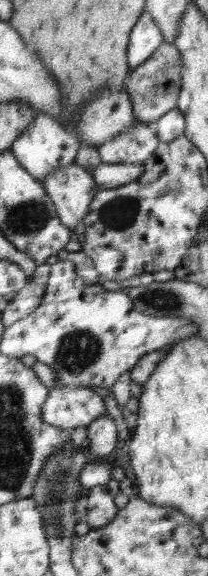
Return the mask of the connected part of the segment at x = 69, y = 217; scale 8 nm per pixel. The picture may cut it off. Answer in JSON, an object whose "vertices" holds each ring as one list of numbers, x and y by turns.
{"vertices":[[74,161,64,168,49,171,41,184,54,202,59,221,74,233,97,192,90,171]]}

